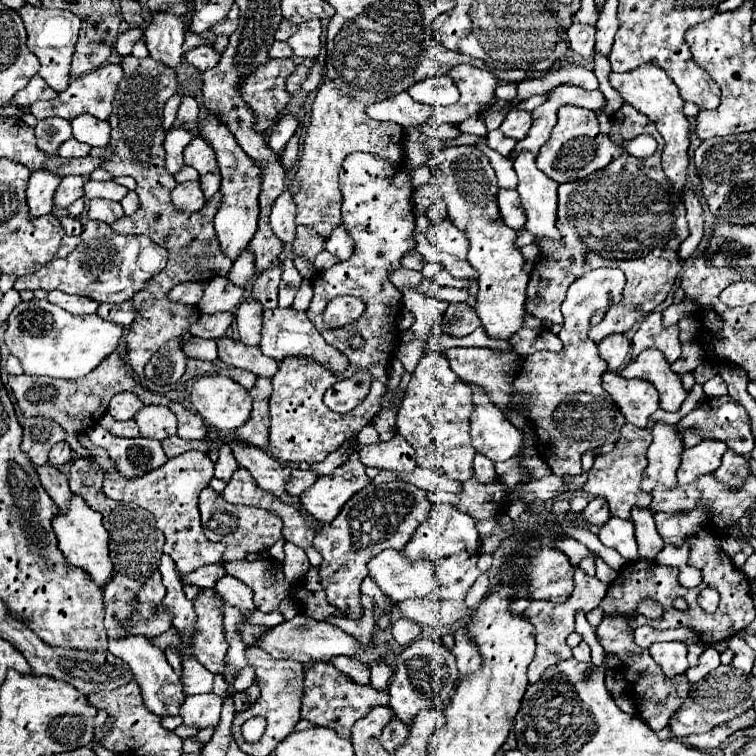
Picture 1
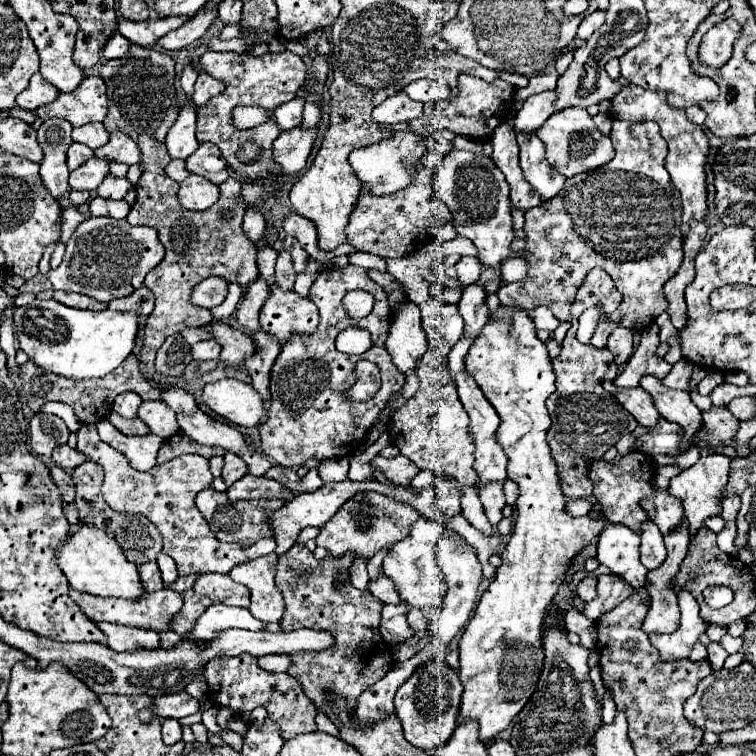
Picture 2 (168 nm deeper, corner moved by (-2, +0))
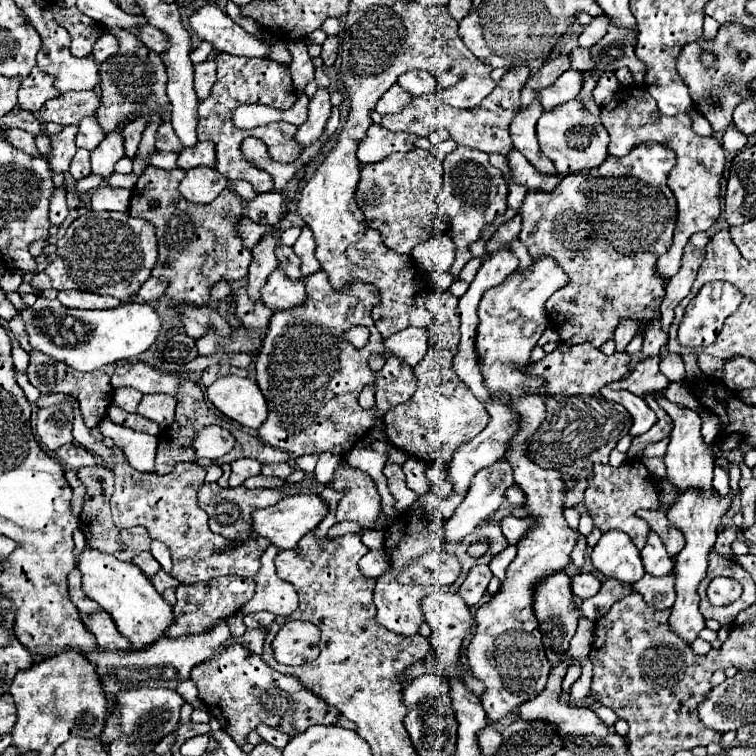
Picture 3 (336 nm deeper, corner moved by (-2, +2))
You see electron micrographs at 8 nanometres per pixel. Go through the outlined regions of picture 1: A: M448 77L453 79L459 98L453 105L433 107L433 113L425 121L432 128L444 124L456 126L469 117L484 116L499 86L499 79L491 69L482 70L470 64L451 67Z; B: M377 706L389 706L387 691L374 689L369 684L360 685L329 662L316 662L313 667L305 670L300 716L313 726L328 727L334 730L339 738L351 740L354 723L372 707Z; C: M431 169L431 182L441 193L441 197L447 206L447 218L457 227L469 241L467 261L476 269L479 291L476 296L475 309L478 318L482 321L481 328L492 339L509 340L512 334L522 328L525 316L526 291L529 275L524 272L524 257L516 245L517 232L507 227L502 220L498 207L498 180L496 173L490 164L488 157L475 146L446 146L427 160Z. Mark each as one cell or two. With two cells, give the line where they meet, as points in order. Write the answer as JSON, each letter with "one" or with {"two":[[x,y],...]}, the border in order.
{"A":"one","B":"one","C":"one"}

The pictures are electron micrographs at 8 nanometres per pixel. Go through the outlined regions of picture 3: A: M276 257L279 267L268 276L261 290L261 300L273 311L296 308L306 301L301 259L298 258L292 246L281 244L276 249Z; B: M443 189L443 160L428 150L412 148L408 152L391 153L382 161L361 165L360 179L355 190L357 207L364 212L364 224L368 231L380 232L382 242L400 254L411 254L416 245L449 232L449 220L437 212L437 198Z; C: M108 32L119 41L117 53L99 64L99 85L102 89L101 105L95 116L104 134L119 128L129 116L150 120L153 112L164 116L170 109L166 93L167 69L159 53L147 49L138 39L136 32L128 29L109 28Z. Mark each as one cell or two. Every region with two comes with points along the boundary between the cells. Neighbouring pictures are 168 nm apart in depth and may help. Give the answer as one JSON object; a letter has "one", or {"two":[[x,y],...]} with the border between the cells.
{"A":{"two":[[279,267],[293,279],[302,278]]},"B":"one","C":"one"}

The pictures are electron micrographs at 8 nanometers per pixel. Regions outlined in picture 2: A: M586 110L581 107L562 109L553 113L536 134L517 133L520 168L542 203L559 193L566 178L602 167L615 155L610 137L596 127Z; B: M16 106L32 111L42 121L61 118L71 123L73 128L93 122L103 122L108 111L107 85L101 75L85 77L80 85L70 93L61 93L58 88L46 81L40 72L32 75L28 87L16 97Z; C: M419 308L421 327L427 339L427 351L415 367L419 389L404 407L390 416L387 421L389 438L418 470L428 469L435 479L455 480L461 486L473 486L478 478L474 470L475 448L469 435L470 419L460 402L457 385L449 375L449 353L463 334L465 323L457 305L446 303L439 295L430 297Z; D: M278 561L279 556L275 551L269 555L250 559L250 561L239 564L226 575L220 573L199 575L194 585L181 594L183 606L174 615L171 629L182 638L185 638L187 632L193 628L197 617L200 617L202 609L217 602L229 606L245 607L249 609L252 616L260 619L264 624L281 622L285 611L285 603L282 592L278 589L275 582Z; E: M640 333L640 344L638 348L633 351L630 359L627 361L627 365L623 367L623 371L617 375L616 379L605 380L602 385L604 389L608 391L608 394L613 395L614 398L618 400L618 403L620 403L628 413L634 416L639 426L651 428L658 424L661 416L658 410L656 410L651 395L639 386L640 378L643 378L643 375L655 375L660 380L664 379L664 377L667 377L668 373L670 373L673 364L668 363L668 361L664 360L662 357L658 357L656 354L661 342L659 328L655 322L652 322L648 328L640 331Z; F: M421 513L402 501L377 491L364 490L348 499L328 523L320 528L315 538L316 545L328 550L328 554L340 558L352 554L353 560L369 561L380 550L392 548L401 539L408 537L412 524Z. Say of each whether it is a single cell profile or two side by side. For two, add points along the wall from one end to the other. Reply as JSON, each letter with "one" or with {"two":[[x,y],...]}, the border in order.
{"A":{"two":[[535,135],[543,144],[545,160],[557,172],[567,177]]},"B":{"two":[[60,91],[53,100],[41,104],[35,111]]},"C":"one","D":{"two":[[229,574],[233,580],[240,582],[248,590],[249,603],[247,607]]},"E":{"two":[[613,380],[616,385],[622,387],[638,386]]},"F":"one"}

